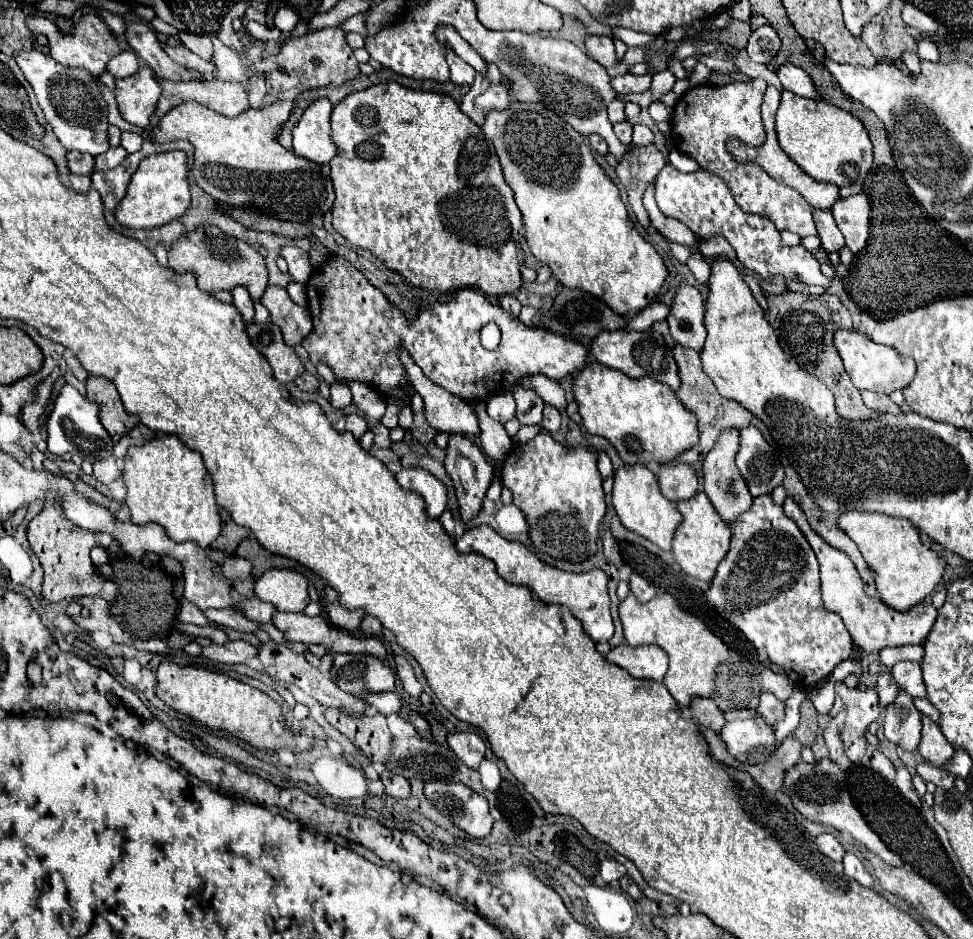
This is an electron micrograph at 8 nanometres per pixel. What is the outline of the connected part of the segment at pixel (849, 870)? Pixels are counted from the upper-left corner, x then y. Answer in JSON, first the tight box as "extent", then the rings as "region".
{"extent":[843,852,873,888],"region":[[[847,852],[843,858],[843,866],[845,866],[845,874],[853,880],[857,880],[861,886],[871,888],[873,886],[873,876],[867,872],[867,868],[863,866],[863,862],[857,858],[857,854]]]}

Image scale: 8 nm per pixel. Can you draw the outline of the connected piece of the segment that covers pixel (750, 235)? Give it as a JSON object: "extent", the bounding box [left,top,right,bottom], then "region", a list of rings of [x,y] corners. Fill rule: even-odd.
{"extent":[653,162,831,290],"region":[[[667,162],[665,168],[659,172],[659,176],[653,180],[653,184],[655,184],[657,206],[665,216],[681,220],[701,240],[705,240],[711,234],[723,234],[735,248],[737,260],[745,268],[751,268],[753,272],[763,276],[765,280],[771,280],[773,276],[783,276],[783,278],[799,276],[807,284],[817,284],[823,286],[825,290],[831,288],[831,280],[821,274],[817,258],[803,246],[785,246],[773,222],[739,210],[727,184],[719,176],[703,170],[685,174],[679,172],[671,162]]]}

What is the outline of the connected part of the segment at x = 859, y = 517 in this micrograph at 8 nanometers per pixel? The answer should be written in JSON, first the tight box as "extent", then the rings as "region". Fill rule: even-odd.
{"extent":[839,510,947,610],"region":[[[851,510],[841,514],[839,528],[845,530],[861,550],[869,570],[875,576],[879,598],[895,610],[909,610],[911,606],[923,602],[943,578],[947,566],[943,556],[921,542],[917,528],[913,528],[909,520]]]}

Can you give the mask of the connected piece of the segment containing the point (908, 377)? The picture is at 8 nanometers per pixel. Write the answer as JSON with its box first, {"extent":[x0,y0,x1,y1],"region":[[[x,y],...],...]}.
{"extent":[835,330,917,394],"region":[[[837,330],[835,332],[835,346],[837,346],[837,350],[839,350],[841,358],[843,358],[847,374],[851,376],[853,384],[859,390],[869,390],[869,392],[879,392],[879,394],[891,394],[895,390],[903,390],[915,378],[915,368],[917,368],[915,360],[911,360],[909,356],[899,354],[891,346],[875,344],[873,340],[869,340],[861,332]]]}

